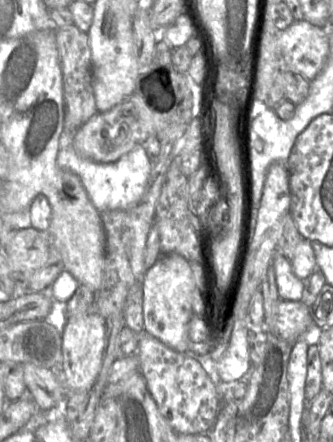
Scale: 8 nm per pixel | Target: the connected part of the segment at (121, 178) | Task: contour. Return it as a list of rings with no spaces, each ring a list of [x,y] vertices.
[[[63,129],[57,162],[59,166],[75,173],[81,179],[95,208],[102,214],[109,210],[127,209],[138,203],[145,193],[152,168],[144,145],[137,144],[117,161],[101,163],[84,158],[75,151],[74,134]]]

